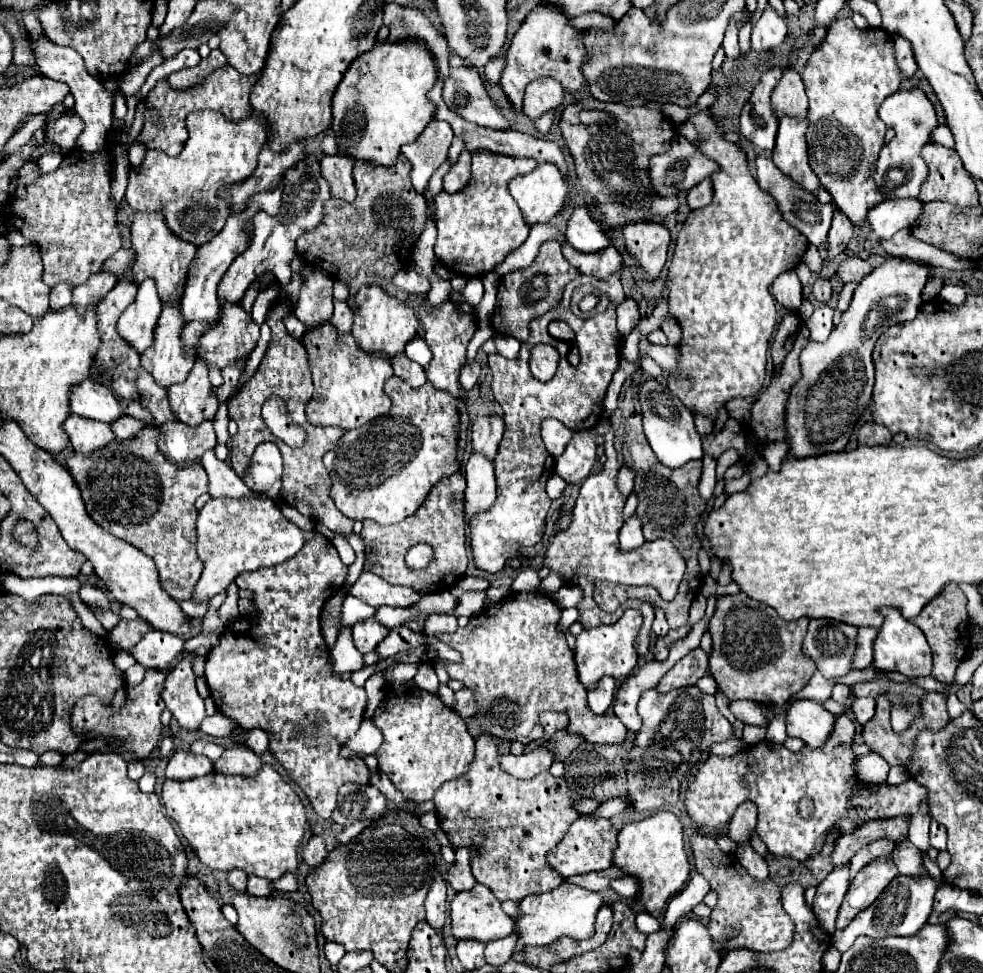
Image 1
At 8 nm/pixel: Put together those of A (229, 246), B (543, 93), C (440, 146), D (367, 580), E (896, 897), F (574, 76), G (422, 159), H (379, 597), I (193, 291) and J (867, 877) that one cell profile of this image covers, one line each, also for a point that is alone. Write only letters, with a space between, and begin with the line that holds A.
A I
B
C G
D H
E
F
J

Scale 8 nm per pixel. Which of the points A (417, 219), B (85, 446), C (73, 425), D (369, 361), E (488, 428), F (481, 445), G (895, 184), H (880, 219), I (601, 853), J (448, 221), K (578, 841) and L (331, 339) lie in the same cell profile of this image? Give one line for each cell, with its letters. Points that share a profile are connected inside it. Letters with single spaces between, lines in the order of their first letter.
A
B C
D L
E F
G
H
I K
J

